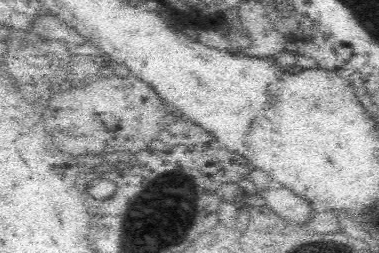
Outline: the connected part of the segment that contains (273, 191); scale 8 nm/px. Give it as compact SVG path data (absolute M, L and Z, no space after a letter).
M272 184L266 190L257 190L256 194L260 195L266 201L266 206L283 220L306 225L313 214L314 208L304 198L299 198L280 185Z

